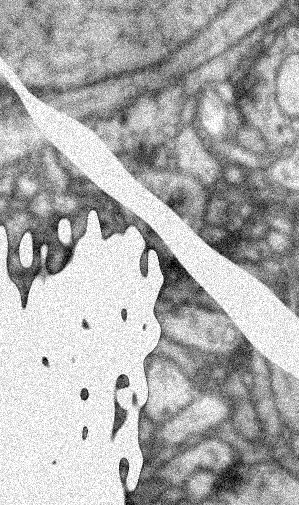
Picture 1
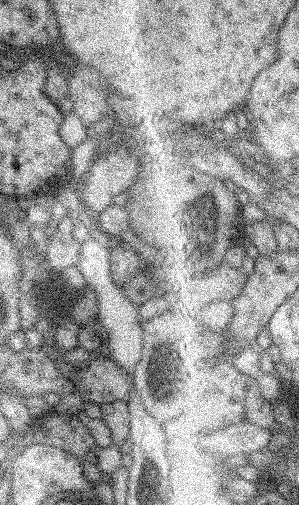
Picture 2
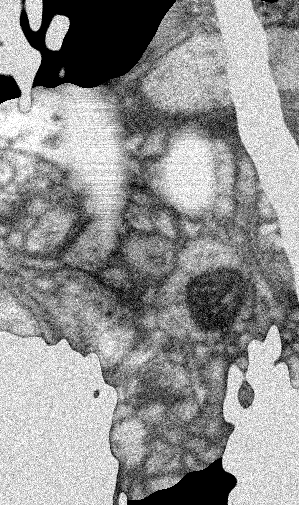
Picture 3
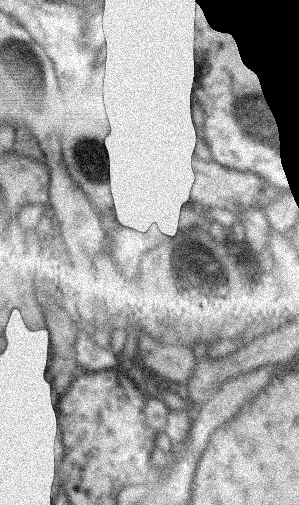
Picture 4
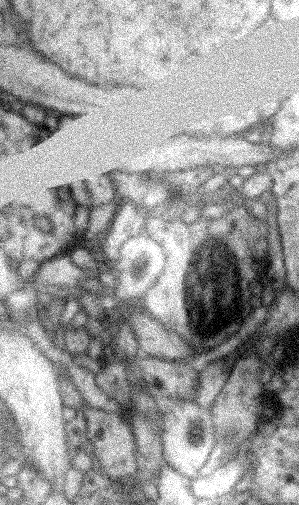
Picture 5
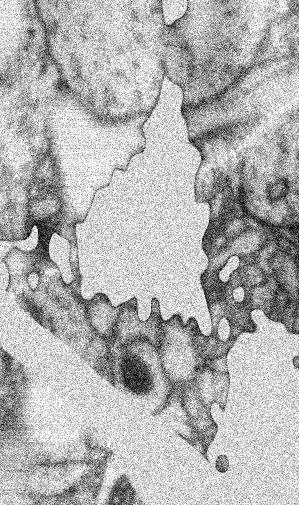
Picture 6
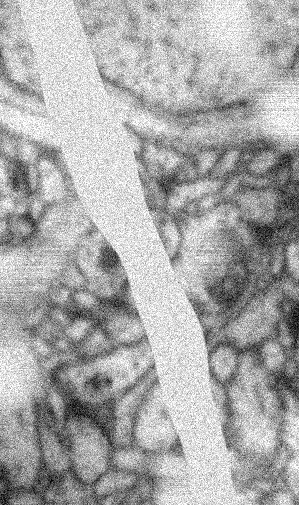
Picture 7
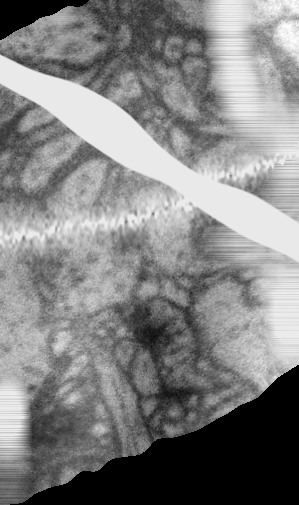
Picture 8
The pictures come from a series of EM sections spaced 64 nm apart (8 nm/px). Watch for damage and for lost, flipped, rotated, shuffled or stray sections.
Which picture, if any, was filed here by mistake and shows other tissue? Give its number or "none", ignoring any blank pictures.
none

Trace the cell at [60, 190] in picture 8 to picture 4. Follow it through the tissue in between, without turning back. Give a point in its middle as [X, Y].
[174, 363]

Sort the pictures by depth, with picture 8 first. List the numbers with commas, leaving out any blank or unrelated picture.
8, 3, 1, 7, 5, 6, 4, 2

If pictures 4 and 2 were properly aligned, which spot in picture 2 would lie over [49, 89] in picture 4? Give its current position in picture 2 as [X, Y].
[157, 446]

